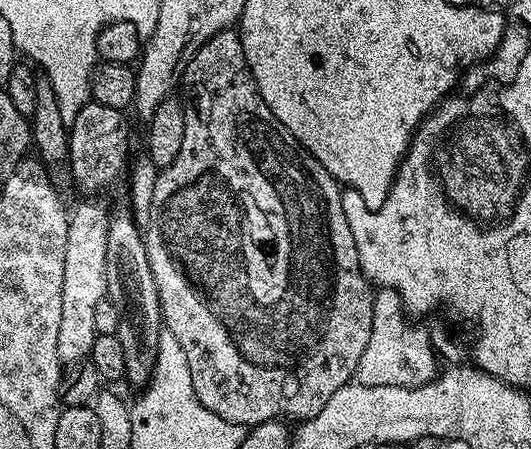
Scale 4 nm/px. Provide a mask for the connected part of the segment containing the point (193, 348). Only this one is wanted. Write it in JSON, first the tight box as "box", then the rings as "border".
{"box":[143,30,374,429],"border":[[[239,30],[220,31],[204,43],[184,70],[182,87],[188,90],[182,149],[174,162],[157,174],[154,201],[150,205],[146,230],[143,232],[150,273],[154,273],[160,298],[163,326],[172,334],[174,341],[178,341],[182,353],[186,353],[194,393],[198,401],[210,409],[210,413],[218,413],[218,417],[249,429],[257,423],[281,417],[295,421],[309,419],[318,413],[318,409],[322,409],[322,405],[326,405],[326,401],[330,401],[333,393],[338,393],[338,389],[353,382],[358,361],[362,361],[362,353],[370,341],[370,325],[374,321],[374,287],[362,273],[358,245],[354,245],[350,221],[346,221],[346,213],[342,213],[341,184],[278,122],[262,101],[252,71],[248,68]]]}

